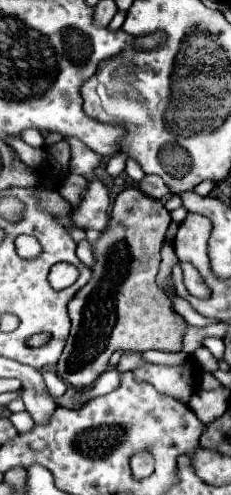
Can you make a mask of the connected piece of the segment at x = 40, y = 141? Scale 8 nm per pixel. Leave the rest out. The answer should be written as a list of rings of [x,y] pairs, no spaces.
[[[24,129],[24,133],[20,135],[28,145],[32,145],[32,147],[42,147],[44,145],[44,137],[42,137],[42,133],[40,131],[36,131],[36,129]]]

